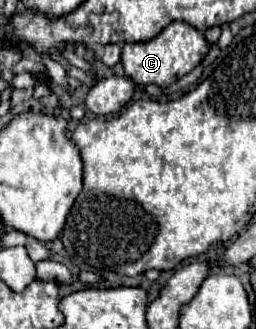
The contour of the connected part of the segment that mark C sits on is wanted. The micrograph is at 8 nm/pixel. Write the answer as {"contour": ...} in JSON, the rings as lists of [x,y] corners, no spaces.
{"contour":[[[171,22],[151,42],[125,44],[121,52],[121,64],[125,68],[125,76],[131,78],[135,84],[169,86],[175,80],[187,76],[205,58],[207,52],[209,44],[199,30],[195,30],[187,22]]]}

